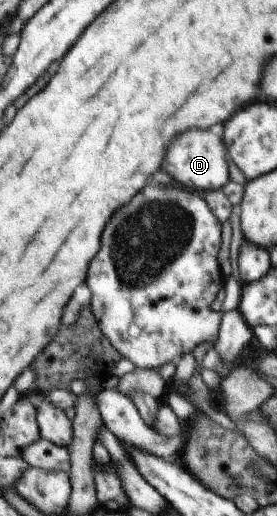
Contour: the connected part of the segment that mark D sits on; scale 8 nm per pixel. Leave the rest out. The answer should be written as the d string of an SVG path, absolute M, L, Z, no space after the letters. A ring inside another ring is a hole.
M189 129L189 131L177 135L177 139L167 149L163 169L173 179L177 179L177 183L181 183L183 187L187 187L191 191L208 193L221 190L226 183L229 183L229 161L227 161L227 156L230 156L228 148L223 145L223 141L215 133L203 131L203 129Z

